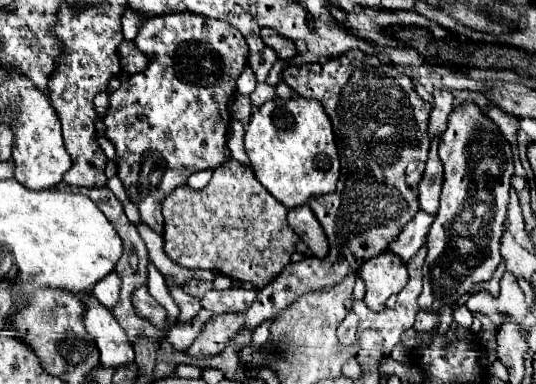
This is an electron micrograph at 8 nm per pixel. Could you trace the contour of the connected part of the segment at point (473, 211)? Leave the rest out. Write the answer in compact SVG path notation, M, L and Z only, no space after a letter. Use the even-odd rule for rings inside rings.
M464 103L450 113L448 129L440 137L438 155L444 165L444 183L440 195L440 209L426 237L428 253L422 267L424 289L418 299L420 307L434 311L438 311L442 305L454 303L460 295L468 293L476 283L492 279L500 263L500 237L504 233L504 221L508 211L508 189L510 189L510 177L514 173L510 145L500 135L496 125L488 117L484 117L482 111L472 103Z

